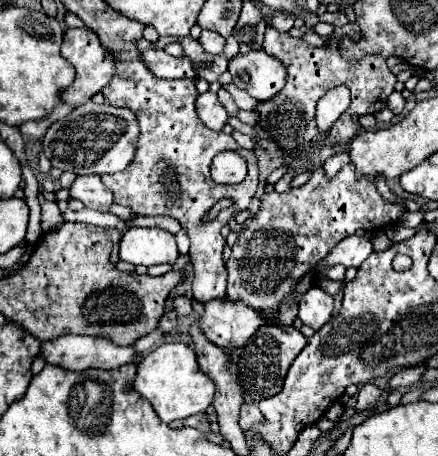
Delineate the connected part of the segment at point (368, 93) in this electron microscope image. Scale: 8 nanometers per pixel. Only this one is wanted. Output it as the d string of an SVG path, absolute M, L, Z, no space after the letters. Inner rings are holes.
M264 18L266 22L266 38L264 38L264 50L266 54L278 58L284 68L286 68L286 84L284 88L272 96L272 100L264 100L258 102L256 112L260 114L258 126L262 126L276 142L282 150L294 154L300 154L304 150L310 148L322 148L322 146L336 146L336 148L344 148L348 140L352 140L354 132L352 130L352 122L350 118L362 116L362 114L370 114L370 112L378 112L382 108L386 108L386 100L388 96L394 92L394 84L396 84L396 76L388 70L386 60L382 56L364 56L360 62L348 62L344 56L340 56L340 52L336 52L336 38L340 36L350 36L354 40L360 40L360 28L356 22L350 22L346 26L342 26L340 30L336 28L334 34L330 36L330 42L326 44L326 48L314 48L310 44L306 44L302 38L292 38L284 32L278 32L276 28L270 26L270 18ZM336 86L348 86L348 90L352 92L352 104L350 108L336 120L336 124L332 126L330 136L332 138L324 138L318 132L316 126L316 102L332 88Z

